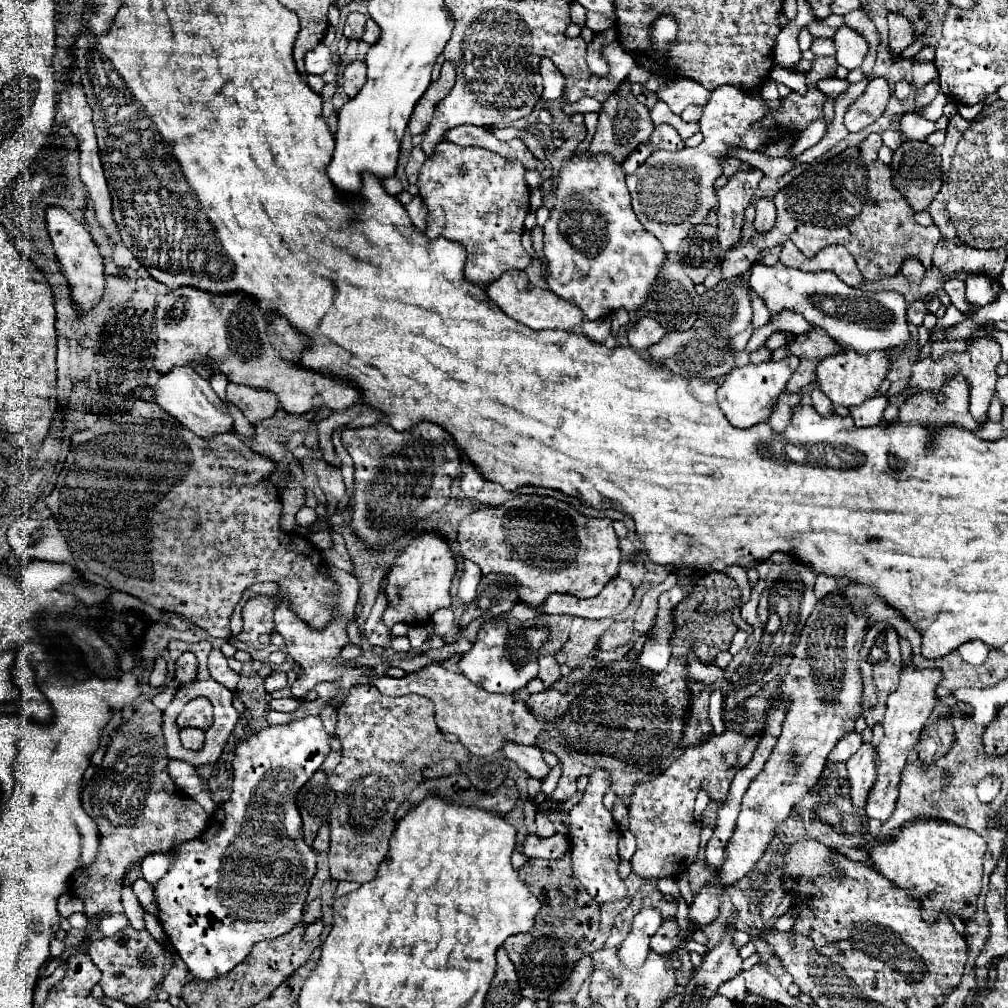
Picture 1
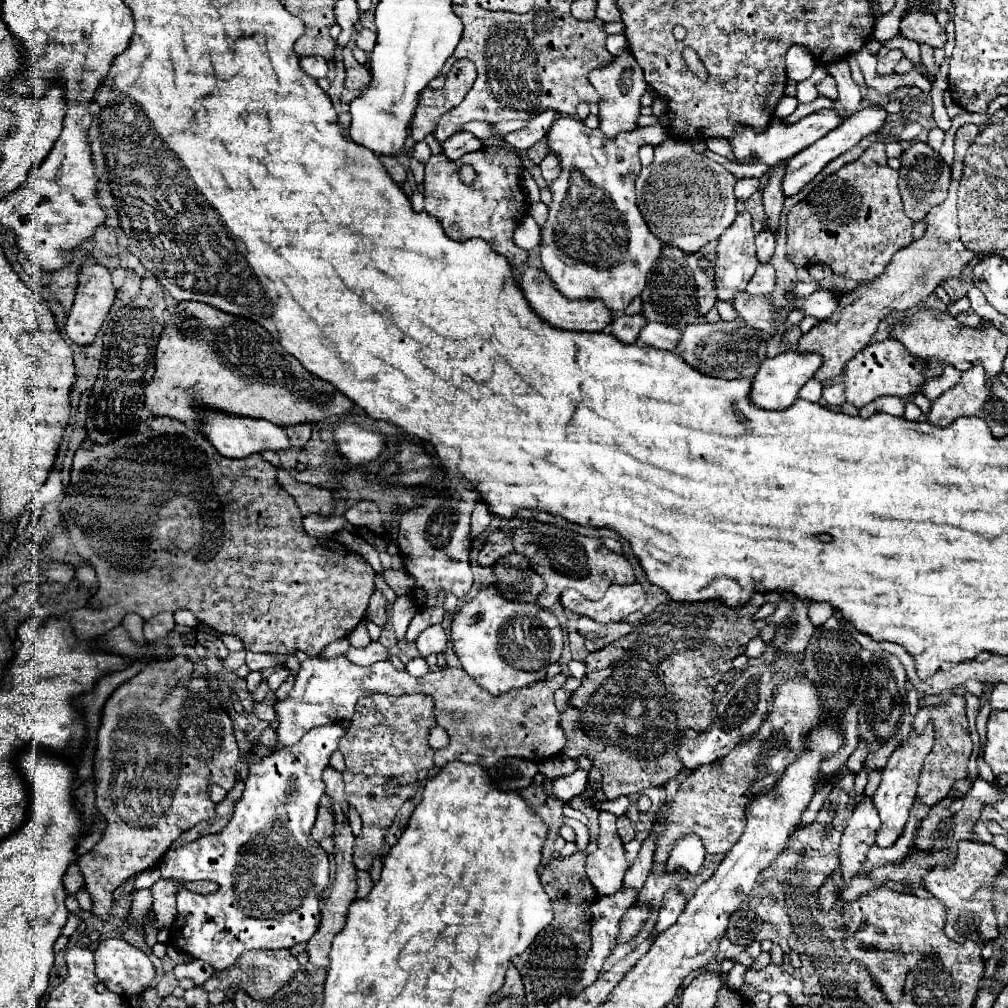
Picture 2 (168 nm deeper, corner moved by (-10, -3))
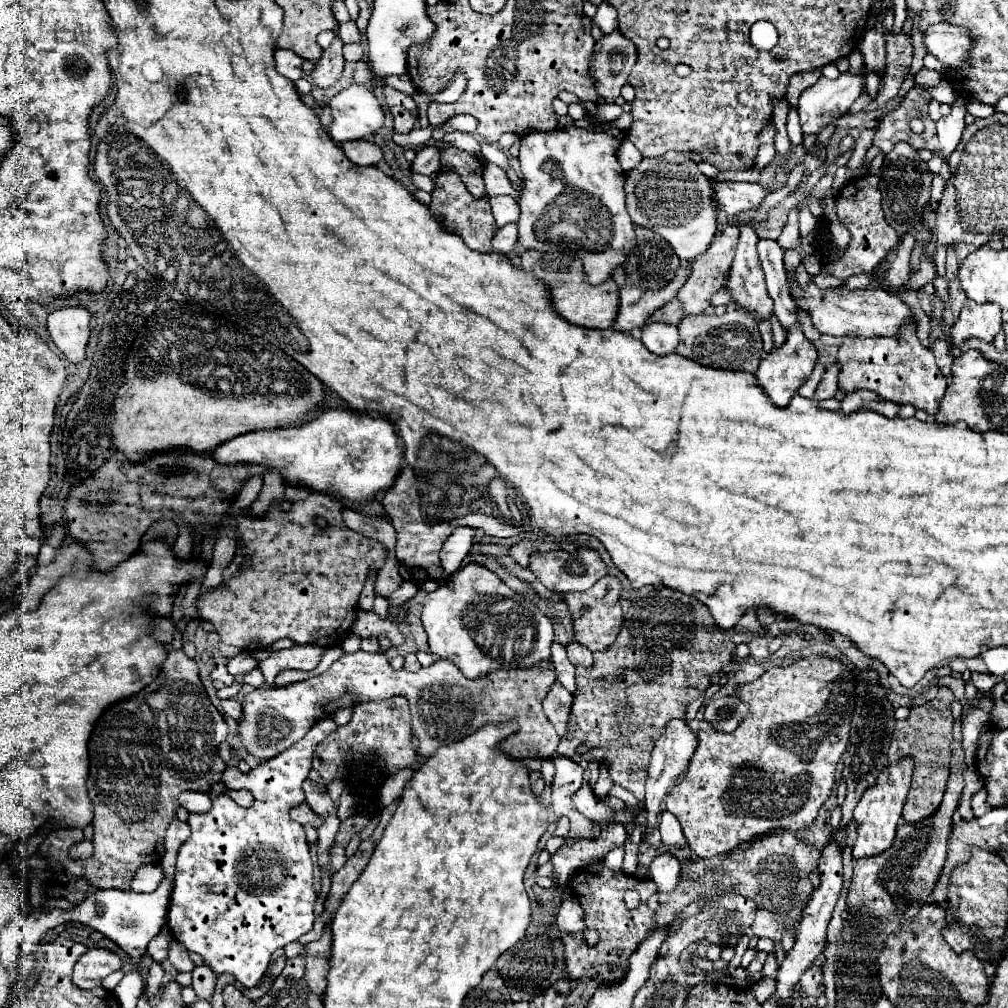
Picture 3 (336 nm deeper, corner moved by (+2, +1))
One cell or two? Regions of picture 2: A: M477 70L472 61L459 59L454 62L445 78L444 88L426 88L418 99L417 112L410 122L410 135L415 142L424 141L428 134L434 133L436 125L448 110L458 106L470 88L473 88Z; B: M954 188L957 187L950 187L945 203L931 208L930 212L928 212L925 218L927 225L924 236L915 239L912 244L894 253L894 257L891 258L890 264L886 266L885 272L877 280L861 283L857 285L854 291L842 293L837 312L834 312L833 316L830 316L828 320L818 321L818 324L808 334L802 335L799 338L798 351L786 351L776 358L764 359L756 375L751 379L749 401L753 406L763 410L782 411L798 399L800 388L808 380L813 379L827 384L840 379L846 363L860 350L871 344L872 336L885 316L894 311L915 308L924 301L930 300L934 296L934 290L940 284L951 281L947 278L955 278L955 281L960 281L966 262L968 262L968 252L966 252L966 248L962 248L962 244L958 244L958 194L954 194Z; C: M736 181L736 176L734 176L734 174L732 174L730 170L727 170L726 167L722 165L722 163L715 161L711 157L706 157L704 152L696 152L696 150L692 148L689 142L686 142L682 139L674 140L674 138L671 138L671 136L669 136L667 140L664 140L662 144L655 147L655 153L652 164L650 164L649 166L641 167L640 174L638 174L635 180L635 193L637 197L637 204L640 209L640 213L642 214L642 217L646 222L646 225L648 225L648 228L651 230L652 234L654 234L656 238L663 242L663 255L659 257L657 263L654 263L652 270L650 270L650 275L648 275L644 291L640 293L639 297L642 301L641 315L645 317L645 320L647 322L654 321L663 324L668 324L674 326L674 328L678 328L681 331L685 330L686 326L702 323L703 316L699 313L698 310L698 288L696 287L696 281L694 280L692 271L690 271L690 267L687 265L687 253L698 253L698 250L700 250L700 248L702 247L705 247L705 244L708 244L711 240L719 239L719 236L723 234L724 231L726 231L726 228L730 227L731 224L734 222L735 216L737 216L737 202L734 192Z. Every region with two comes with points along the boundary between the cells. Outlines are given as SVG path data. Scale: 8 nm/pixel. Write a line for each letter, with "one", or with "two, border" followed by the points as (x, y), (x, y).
A: one
B: two, border (797, 351), (801, 353), (817, 353), (821, 357), (822, 361), (812, 375), (813, 378)
C: two, border (663, 243), (671, 242), (686, 253)

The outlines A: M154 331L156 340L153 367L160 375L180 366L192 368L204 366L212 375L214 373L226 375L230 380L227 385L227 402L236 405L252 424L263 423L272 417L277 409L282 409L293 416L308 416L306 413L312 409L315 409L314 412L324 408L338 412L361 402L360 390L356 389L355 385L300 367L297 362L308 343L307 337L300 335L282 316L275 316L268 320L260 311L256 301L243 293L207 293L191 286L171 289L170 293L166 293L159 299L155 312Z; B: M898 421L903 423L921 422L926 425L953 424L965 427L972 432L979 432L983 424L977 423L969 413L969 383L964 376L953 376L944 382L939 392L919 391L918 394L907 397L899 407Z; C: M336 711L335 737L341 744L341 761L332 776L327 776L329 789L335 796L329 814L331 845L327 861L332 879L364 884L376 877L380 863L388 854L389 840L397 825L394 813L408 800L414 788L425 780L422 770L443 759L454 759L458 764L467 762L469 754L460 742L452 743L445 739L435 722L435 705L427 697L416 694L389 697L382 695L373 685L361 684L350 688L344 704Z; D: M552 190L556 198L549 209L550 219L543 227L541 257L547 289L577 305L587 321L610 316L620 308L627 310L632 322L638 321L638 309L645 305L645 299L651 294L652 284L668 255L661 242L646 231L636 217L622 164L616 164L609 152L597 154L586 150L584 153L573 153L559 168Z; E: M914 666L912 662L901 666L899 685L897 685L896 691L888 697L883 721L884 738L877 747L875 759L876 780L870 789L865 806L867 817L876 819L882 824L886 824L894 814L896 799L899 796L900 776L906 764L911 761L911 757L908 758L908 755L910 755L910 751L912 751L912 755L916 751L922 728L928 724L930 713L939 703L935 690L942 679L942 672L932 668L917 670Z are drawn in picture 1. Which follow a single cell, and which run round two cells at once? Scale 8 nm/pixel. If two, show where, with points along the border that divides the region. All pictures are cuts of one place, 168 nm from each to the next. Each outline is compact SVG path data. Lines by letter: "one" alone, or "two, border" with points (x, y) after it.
A: two, border (230, 382), (270, 390), (275, 394), (279, 408)
B: one
C: one
D: one
E: one

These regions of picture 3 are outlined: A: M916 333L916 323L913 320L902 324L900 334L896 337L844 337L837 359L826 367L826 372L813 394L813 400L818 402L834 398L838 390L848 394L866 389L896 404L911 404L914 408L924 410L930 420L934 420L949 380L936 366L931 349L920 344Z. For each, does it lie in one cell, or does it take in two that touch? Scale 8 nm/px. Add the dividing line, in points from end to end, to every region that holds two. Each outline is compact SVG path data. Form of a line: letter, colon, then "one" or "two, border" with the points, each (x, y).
A: two, border (836, 359), (840, 364), (838, 375), (839, 389)

